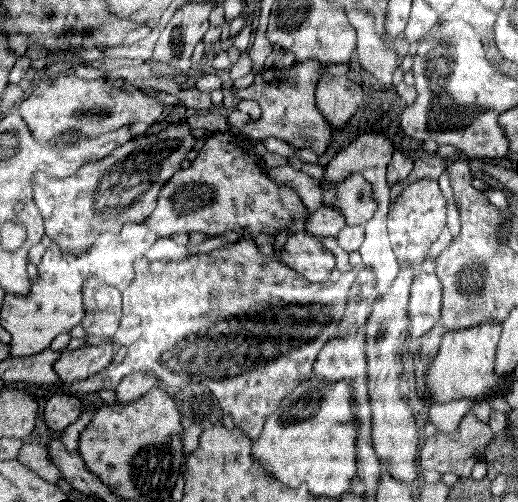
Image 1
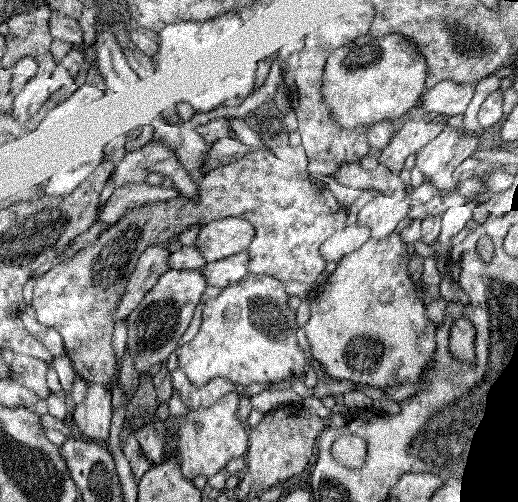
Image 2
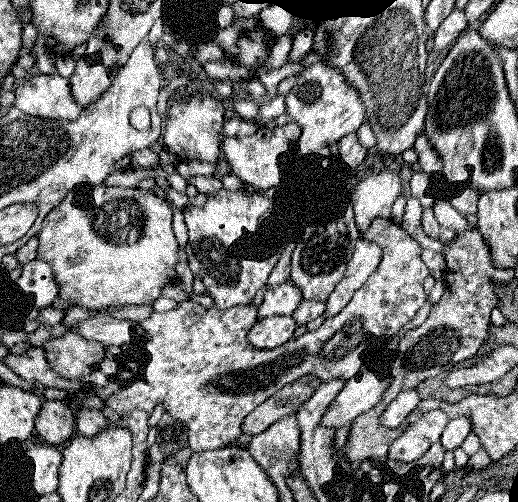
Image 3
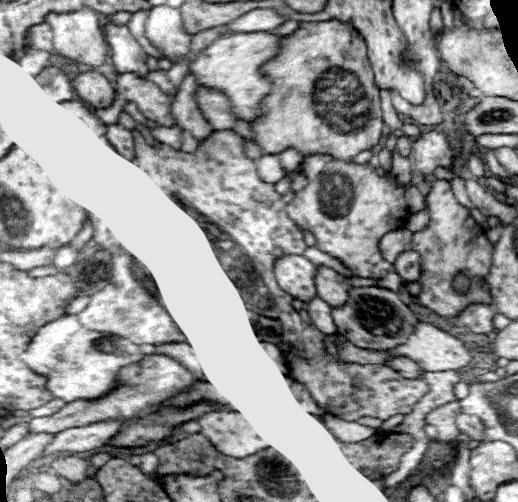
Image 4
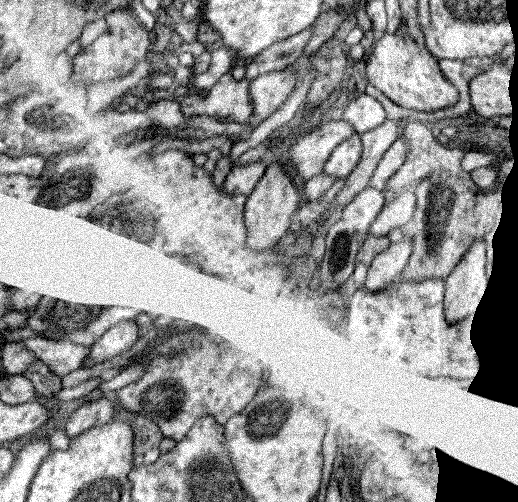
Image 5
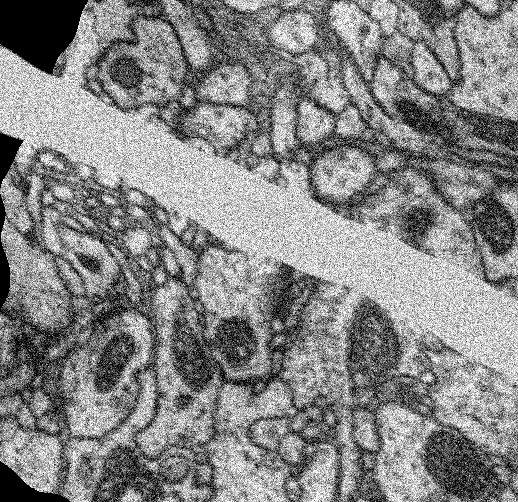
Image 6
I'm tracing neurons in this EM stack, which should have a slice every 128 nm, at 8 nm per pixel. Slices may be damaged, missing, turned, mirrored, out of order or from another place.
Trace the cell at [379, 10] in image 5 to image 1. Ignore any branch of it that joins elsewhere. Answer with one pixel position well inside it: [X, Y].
[421, 22]

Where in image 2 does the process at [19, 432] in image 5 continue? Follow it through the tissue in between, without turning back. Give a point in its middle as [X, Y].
[385, 210]

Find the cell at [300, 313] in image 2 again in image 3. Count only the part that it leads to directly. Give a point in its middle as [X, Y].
[180, 228]

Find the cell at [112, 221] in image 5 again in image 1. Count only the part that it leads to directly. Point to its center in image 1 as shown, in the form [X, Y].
[229, 190]

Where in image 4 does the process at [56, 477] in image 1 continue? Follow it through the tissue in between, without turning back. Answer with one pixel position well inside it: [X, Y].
[33, 62]

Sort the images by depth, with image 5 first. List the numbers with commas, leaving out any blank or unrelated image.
5, 6, 1, 4, 3, 2

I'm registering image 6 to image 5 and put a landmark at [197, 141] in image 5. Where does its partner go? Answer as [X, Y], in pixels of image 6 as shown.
[208, 241]

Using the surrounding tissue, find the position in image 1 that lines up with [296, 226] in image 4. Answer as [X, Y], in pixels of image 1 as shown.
[232, 241]

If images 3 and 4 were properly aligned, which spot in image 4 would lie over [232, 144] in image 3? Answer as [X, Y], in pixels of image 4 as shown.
[442, 189]

